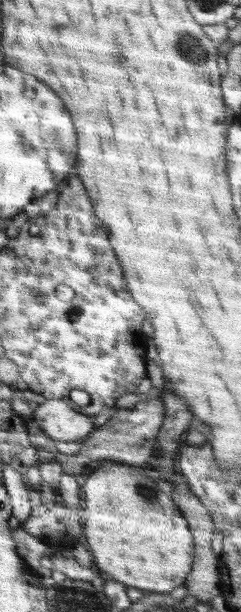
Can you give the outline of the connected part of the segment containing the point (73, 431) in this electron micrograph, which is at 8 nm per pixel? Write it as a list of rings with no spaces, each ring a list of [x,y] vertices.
[[[63,399],[45,400],[33,412],[40,429],[52,440],[82,442],[82,437],[92,433],[92,419],[73,409]]]

